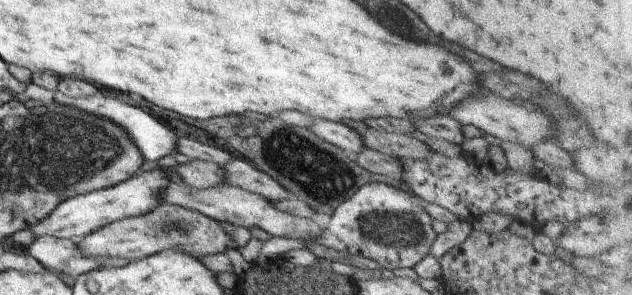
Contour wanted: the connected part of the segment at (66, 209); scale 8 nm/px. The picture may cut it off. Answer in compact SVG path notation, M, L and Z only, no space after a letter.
M164 163L157 164L148 172L138 172L115 186L68 198L60 202L46 218L42 218L34 226L28 226L28 230L34 238L50 235L58 239L76 239L110 224L112 220L148 214L161 204L158 202L158 194L168 186L166 169Z

